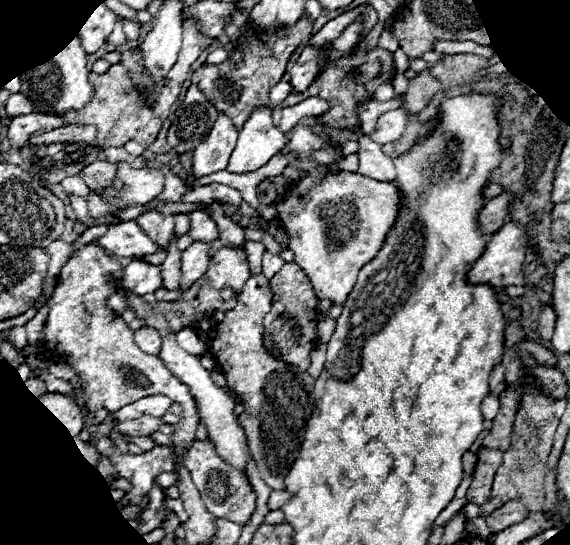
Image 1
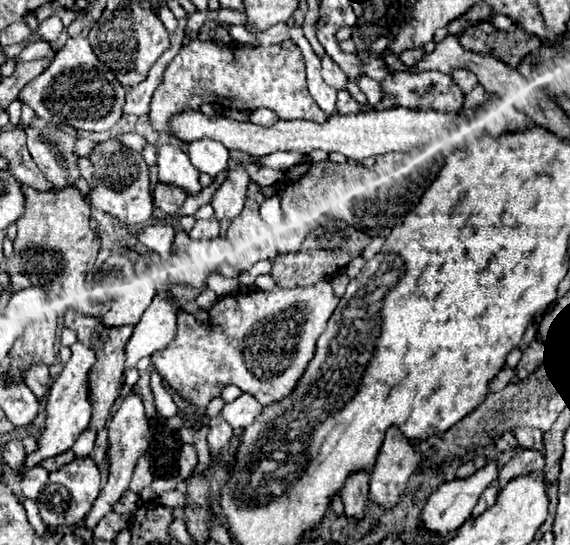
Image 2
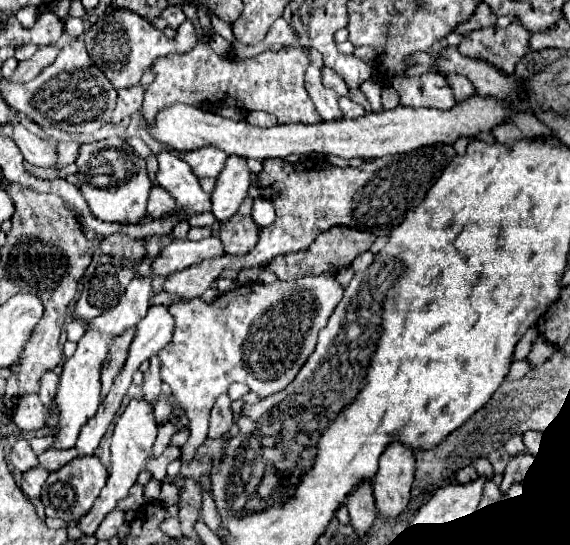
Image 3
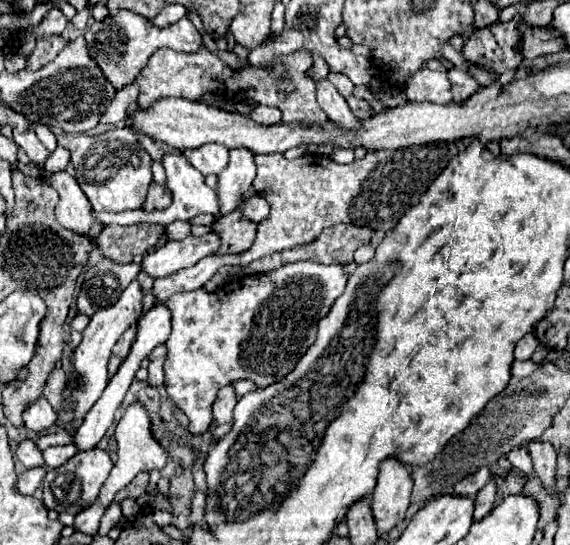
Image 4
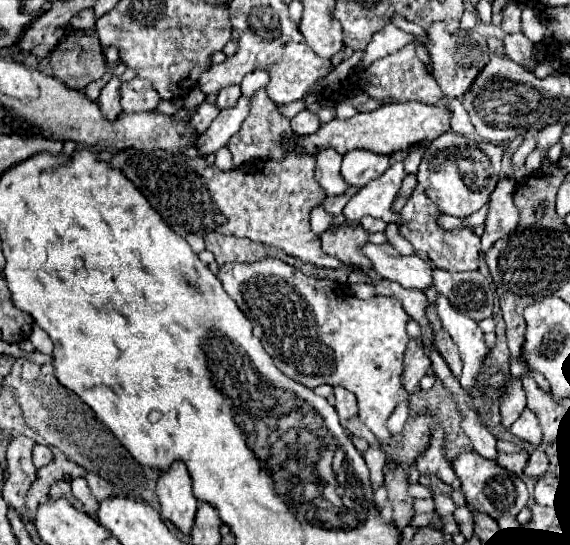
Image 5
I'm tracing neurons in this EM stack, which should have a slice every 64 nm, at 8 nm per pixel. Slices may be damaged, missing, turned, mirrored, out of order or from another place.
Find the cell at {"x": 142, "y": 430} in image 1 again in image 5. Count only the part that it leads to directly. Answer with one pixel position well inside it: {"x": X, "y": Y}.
{"x": 227, "y": 97}

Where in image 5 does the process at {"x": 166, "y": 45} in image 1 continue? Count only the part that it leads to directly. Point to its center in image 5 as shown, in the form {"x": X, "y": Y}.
{"x": 560, "y": 342}

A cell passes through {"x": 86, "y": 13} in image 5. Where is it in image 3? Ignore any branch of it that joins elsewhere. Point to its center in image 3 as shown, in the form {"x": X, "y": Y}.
{"x": 482, "y": 17}

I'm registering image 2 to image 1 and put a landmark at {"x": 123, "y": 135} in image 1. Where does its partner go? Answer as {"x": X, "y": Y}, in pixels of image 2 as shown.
{"x": 81, "y": 218}

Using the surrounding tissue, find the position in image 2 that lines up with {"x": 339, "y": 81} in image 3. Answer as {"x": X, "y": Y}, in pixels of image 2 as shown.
{"x": 342, "y": 79}

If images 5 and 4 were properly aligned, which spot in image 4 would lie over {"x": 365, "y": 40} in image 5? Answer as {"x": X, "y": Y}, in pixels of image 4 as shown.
{"x": 206, "y": 35}

